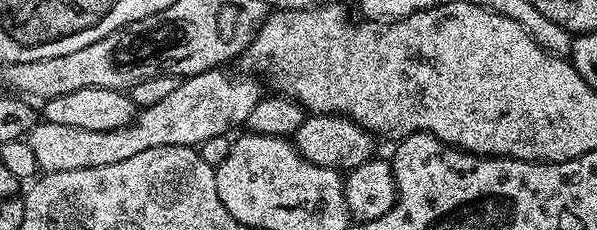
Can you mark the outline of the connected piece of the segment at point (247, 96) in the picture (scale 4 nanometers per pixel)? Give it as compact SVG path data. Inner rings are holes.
M224 69L208 70L202 74L193 74L179 84L175 92L168 93L157 104L151 104L134 117L133 121L121 130L111 132L87 132L85 128L67 128L67 124L51 124L41 120L27 135L28 146L33 153L33 160L38 171L46 174L67 172L79 168L99 168L103 164L119 164L119 160L127 160L127 156L139 156L139 152L147 152L151 148L160 146L200 146L203 140L219 138L226 135L236 122L246 123L255 108L255 104L262 99L262 83L249 78L232 78L224 74Z

